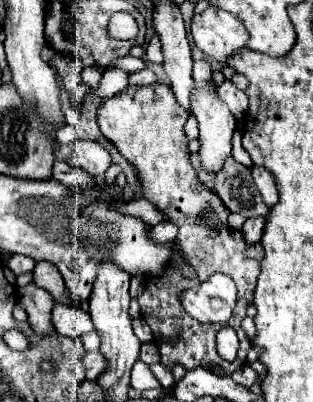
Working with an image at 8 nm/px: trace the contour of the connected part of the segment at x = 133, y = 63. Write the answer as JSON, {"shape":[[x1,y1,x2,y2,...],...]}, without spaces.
{"shape":[[121,56,121,58,115,58,113,68,121,68,121,70,125,70,125,72,137,72,137,70,143,70,143,68,145,68,145,62,143,62,143,58]]}

